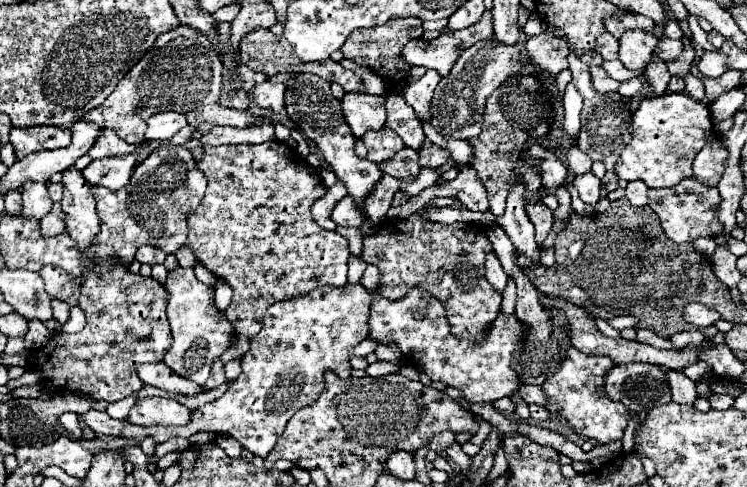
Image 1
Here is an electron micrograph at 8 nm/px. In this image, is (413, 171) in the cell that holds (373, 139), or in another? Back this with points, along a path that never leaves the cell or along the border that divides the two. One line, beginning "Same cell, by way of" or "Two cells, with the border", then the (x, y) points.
Two cells, with the border (379, 166), (381, 163), (386, 163), (389, 162), (391, 159), (394, 159), (394, 156), (399, 151), (401, 151), (401, 149), (404, 149), (406, 146)

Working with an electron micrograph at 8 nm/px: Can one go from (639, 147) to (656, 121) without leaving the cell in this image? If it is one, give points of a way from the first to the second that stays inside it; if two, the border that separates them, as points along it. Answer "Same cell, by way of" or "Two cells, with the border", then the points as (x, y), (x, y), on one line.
Same cell, by way of (648, 136)

